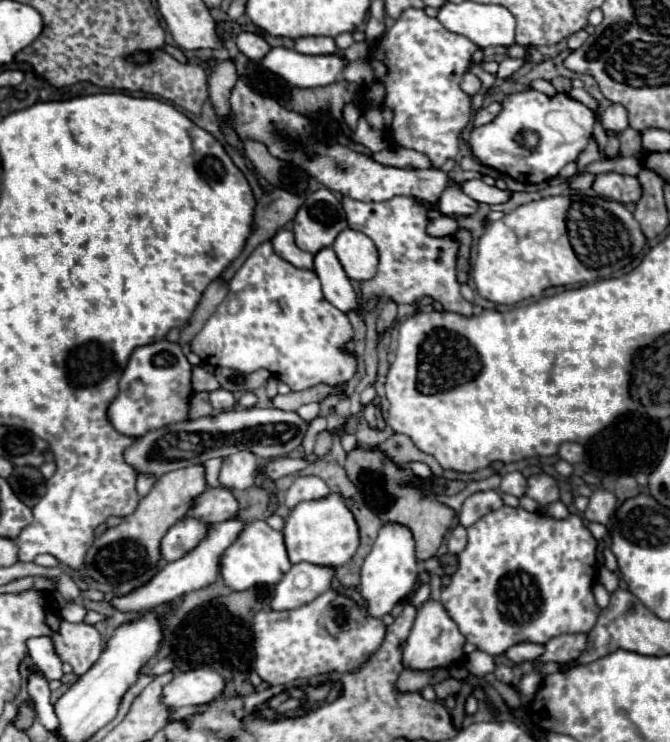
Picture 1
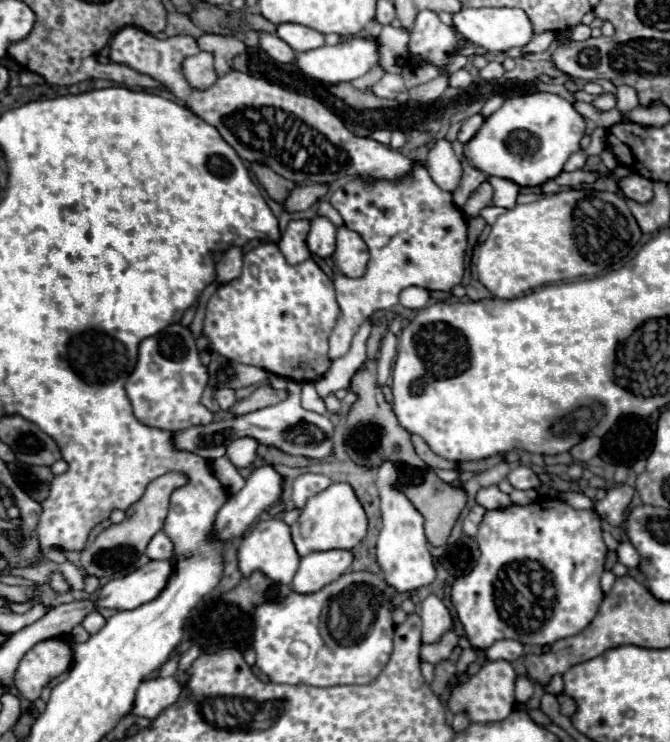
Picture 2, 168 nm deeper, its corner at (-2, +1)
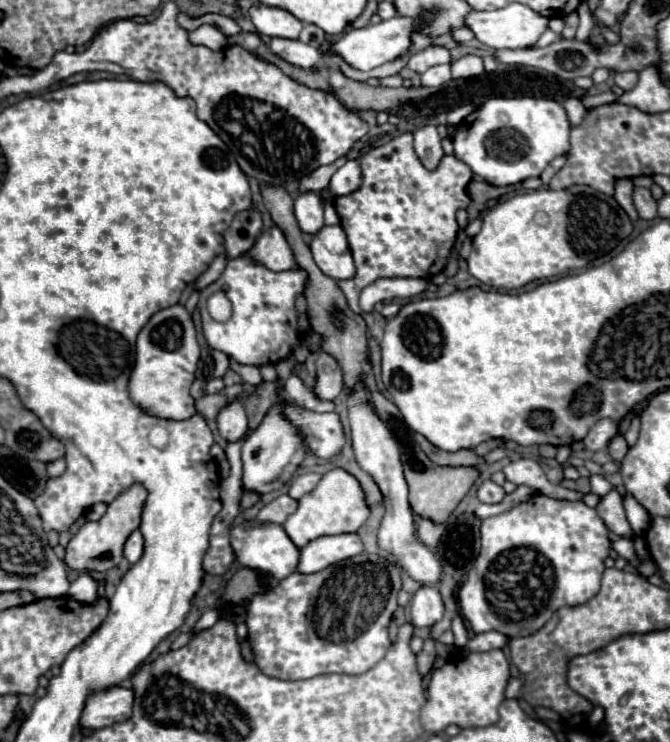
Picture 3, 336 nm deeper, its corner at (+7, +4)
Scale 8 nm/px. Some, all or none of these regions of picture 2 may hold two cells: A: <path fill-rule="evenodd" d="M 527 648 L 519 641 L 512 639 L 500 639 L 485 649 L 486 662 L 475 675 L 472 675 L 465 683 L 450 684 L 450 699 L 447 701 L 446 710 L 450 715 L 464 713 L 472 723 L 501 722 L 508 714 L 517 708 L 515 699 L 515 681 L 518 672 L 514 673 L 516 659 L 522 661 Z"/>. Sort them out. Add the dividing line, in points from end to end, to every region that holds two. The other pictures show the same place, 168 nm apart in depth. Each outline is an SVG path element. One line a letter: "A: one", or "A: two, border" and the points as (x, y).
A: two, border (486, 660), (504, 659), (514, 663)

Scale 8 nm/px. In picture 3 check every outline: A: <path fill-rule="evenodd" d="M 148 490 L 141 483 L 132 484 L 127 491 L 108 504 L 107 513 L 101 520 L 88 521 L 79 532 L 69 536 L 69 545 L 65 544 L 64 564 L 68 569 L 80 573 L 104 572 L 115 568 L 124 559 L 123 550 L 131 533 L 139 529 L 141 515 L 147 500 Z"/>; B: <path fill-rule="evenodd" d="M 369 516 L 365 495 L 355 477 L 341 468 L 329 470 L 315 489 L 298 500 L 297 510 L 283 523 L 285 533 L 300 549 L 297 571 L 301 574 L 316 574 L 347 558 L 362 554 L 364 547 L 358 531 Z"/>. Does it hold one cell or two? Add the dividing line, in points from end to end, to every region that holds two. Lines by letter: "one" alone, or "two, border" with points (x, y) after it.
A: one
B: two, border (357, 533), (319, 536), (309, 541), (300, 549)

